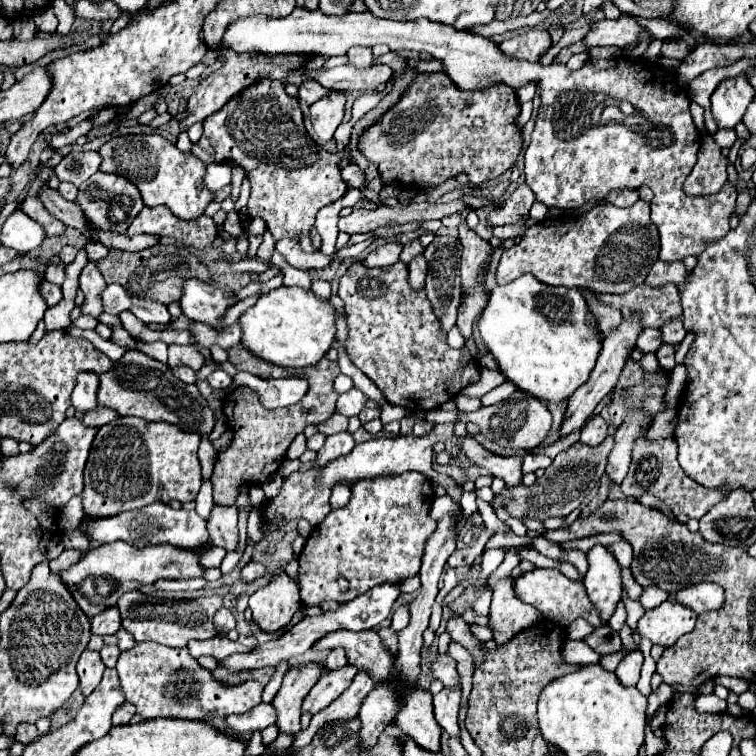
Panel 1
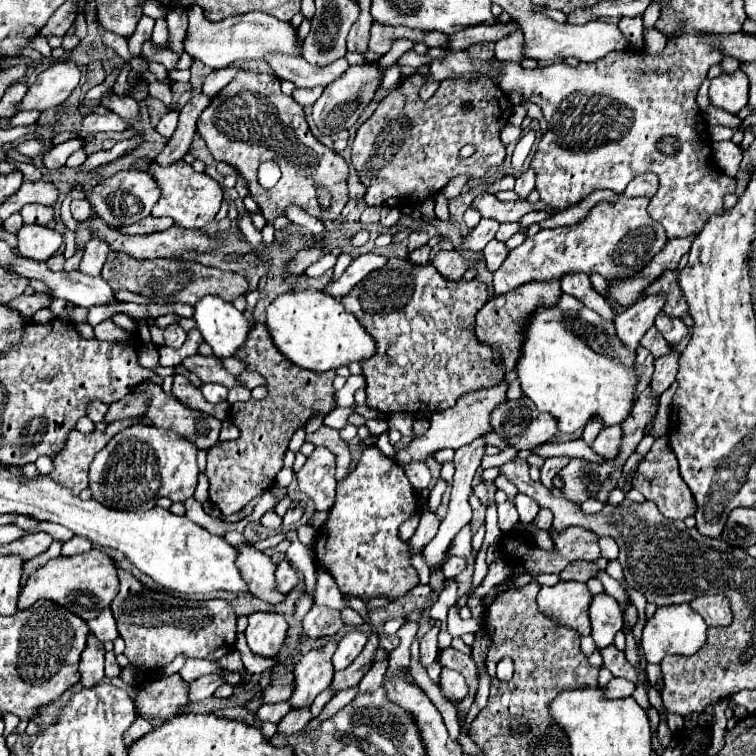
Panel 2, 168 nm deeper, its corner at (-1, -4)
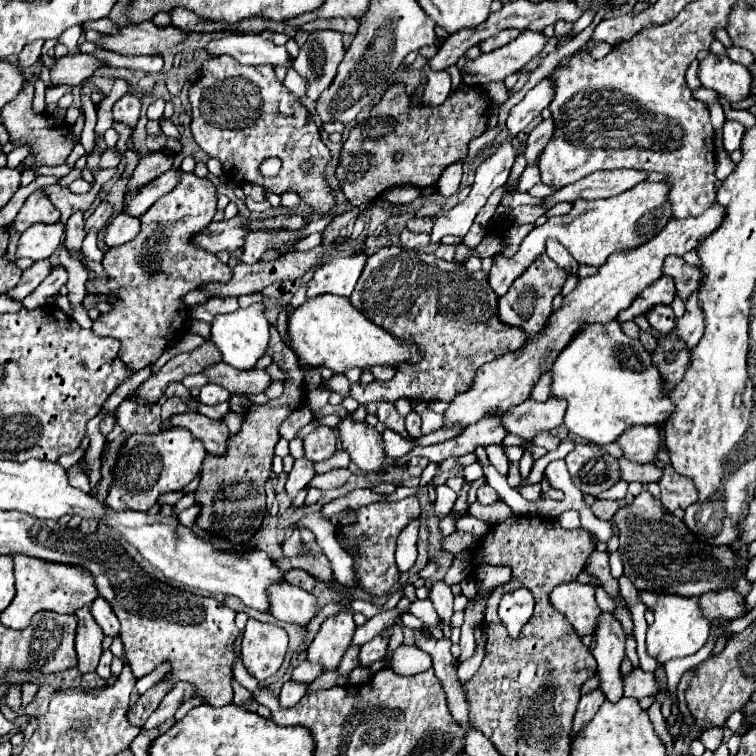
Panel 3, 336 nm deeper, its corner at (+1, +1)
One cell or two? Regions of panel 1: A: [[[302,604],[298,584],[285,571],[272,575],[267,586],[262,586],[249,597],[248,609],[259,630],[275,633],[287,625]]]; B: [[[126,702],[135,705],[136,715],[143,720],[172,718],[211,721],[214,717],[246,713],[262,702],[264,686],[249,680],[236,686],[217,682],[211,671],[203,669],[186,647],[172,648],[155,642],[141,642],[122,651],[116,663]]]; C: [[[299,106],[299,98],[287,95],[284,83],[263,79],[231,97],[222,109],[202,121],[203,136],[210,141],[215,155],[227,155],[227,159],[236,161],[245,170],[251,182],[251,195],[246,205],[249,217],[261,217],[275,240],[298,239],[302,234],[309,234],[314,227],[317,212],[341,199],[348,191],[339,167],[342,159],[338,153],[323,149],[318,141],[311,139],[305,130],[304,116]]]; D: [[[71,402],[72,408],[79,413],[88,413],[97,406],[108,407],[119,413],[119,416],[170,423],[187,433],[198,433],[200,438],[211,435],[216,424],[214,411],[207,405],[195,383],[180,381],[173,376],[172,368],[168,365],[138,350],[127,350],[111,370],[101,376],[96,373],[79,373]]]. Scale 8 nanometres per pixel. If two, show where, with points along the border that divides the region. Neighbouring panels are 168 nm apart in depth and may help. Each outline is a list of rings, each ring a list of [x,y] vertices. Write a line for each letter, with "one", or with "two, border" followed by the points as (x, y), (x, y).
A: one
B: one
C: one
D: two, border (99, 376), (96, 393), (98, 405)

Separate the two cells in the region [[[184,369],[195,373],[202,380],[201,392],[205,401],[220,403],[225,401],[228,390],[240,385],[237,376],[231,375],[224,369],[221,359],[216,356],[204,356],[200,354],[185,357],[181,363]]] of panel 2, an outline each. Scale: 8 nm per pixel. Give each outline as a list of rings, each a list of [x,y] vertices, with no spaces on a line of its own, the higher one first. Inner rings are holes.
[[[191,355],[185,357],[181,365],[184,369],[195,373],[202,383],[220,383],[229,390],[240,385],[237,376],[228,373],[224,369],[221,359],[216,356]]]
[[[203,383],[201,387],[202,396],[205,397],[205,401],[210,403],[220,403],[225,401],[228,395],[228,388],[220,383]]]

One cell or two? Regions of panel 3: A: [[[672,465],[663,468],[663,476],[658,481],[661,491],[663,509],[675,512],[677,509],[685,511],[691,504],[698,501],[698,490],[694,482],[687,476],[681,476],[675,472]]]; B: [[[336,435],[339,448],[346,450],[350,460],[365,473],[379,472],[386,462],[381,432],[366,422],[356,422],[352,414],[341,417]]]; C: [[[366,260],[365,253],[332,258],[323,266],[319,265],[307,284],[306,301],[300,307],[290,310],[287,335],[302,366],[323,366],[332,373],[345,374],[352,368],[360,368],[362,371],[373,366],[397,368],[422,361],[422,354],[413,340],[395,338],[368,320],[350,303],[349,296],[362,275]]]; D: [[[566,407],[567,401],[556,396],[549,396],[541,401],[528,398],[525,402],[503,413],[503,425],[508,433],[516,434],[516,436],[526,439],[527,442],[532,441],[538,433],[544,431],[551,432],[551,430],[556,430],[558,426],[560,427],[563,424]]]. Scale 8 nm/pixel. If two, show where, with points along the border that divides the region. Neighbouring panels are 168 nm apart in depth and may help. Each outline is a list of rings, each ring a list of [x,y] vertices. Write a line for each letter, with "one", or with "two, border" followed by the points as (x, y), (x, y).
A: one
B: one
C: two, border (348, 297), (334, 293), (325, 293), (307, 299)
D: one

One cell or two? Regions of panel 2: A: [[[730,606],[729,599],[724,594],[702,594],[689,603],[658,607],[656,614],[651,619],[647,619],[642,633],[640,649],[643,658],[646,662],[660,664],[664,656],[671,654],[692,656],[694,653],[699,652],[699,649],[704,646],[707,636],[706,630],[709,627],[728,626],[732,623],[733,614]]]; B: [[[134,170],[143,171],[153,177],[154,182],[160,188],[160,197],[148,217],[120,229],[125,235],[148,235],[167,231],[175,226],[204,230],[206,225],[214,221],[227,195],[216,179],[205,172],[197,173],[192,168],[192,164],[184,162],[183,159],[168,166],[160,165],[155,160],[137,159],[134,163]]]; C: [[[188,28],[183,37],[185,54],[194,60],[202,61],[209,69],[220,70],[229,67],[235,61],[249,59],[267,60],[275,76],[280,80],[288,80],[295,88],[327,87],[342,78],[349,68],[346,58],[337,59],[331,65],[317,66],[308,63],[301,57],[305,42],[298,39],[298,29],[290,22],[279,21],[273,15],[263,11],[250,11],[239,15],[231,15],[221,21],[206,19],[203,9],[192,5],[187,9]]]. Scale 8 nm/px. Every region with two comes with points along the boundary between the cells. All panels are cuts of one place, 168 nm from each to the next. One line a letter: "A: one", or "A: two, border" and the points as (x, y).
A: two, border (689, 603), (689, 606), (701, 616), (708, 627)
B: two, border (151, 215), (168, 216), (175, 225)
C: two, border (300, 56), (279, 53), (271, 55), (267, 59)

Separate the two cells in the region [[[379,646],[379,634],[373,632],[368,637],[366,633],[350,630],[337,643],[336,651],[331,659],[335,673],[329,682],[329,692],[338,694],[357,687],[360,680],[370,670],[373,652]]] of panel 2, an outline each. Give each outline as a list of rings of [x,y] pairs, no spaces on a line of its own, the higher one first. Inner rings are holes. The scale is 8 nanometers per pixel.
[[[350,630],[343,639],[337,643],[336,651],[331,659],[335,671],[346,669],[352,661],[362,653],[369,637],[366,633]]]
[[[373,632],[362,653],[352,661],[352,664],[348,665],[346,669],[335,671],[332,681],[329,682],[328,691],[333,695],[345,691],[345,689],[357,687],[366,672],[370,670],[373,652],[376,651],[377,646],[379,646],[379,634]]]

